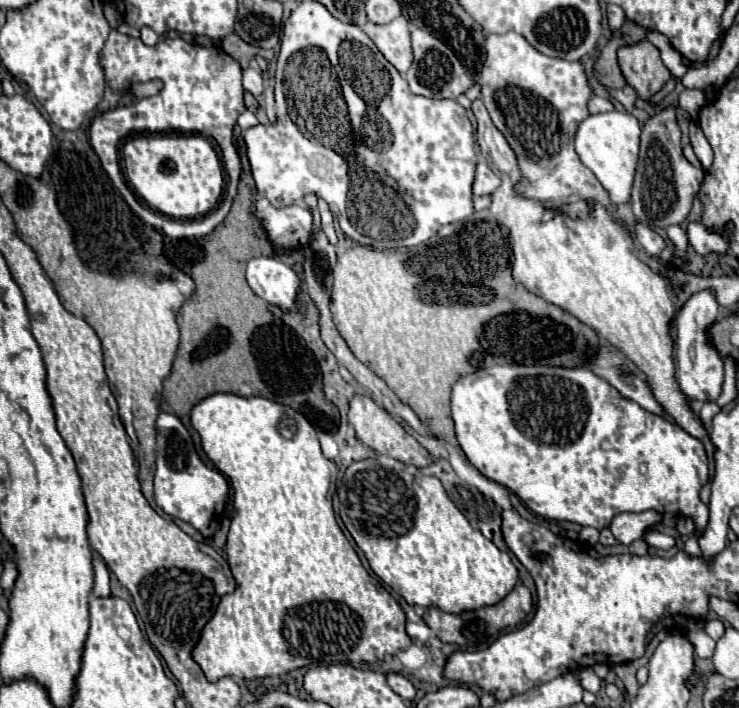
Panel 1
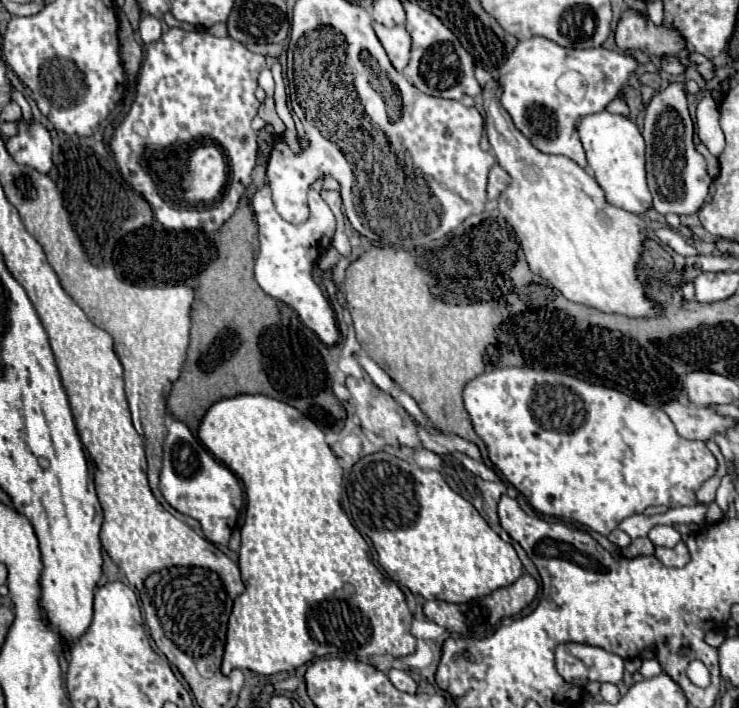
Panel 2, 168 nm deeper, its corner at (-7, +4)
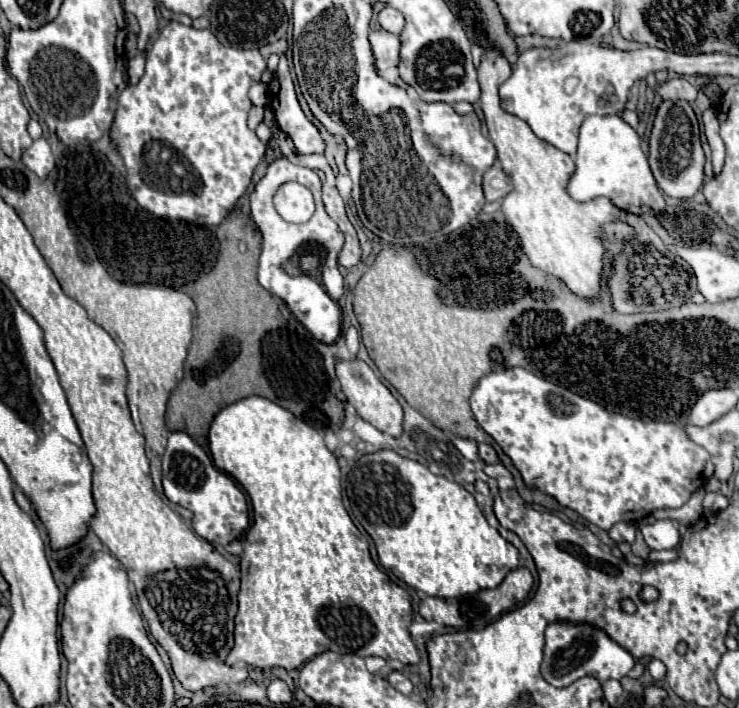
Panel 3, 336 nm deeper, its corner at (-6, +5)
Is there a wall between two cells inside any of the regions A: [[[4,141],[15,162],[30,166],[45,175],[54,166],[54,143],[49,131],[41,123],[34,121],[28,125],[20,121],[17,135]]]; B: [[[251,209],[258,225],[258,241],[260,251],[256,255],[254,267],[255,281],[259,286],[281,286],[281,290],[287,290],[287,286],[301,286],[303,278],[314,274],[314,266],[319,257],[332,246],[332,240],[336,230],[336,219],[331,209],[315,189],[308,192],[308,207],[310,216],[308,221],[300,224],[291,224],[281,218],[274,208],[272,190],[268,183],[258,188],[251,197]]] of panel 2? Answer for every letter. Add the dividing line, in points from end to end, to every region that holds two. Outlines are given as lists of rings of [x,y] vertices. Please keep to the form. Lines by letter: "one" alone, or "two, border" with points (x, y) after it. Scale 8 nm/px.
A: one
B: one

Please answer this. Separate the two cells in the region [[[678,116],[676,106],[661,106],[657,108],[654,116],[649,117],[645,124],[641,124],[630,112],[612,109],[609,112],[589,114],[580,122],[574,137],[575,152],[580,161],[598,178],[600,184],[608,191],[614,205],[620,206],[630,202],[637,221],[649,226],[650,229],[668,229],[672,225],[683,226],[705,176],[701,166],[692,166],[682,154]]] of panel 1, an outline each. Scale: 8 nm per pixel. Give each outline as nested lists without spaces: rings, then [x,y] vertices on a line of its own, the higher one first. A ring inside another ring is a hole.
[[[676,106],[657,108],[654,116],[647,119],[642,124],[642,133],[640,136],[639,160],[637,162],[635,177],[631,189],[631,205],[634,216],[638,222],[649,226],[650,229],[663,228],[668,229],[672,225],[684,225],[688,213],[692,208],[692,202],[695,198],[705,176],[705,171],[701,166],[692,166],[684,158],[681,145],[681,132],[677,124],[679,112]]]
[[[628,111],[589,114],[580,122],[575,134],[575,152],[584,166],[598,178],[616,206],[631,201],[631,189],[639,160],[640,136],[643,125]]]

